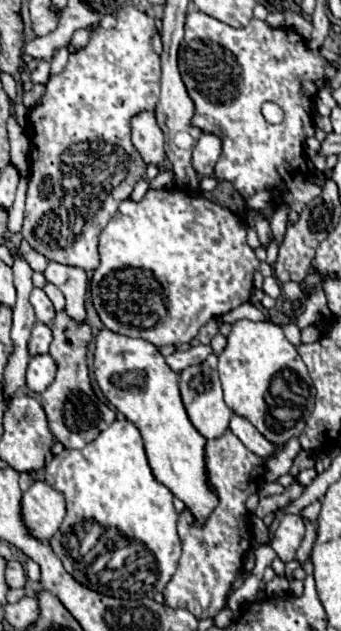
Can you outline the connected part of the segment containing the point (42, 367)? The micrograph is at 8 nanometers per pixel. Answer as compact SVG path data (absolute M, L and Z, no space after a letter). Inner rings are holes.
M36 355L30 359L28 363L28 371L26 371L26 387L32 393L42 393L46 391L52 381L54 381L54 373L56 373L56 365L54 359L50 355Z

